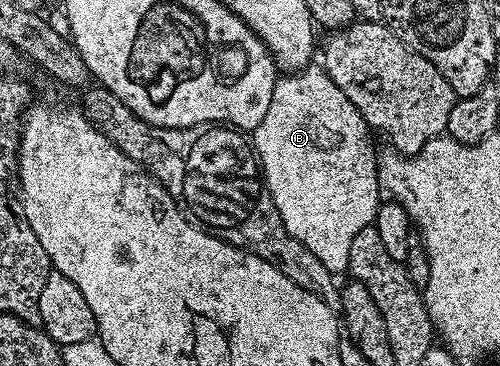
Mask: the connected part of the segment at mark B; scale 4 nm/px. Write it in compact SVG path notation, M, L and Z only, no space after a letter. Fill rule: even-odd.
M311 64L305 66L303 70L287 73L275 81L272 88L272 104L268 104L268 112L264 112L264 120L260 120L260 124L252 132L252 145L260 163L262 177L280 212L282 226L288 228L288 232L292 232L292 236L296 236L296 240L300 240L300 244L304 244L304 248L308 248L308 252L312 252L312 256L316 256L316 260L320 260L320 264L324 264L324 268L328 268L328 272L335 276L345 275L349 271L352 240L356 240L356 232L360 232L360 228L374 225L374 219L377 216L380 205L378 150L376 145L374 146L373 137L375 138L375 135L364 120L364 116L360 116L356 104L352 104L352 100L348 100L348 96L344 96L344 92L336 88L332 76L328 76L328 72L318 64Z

